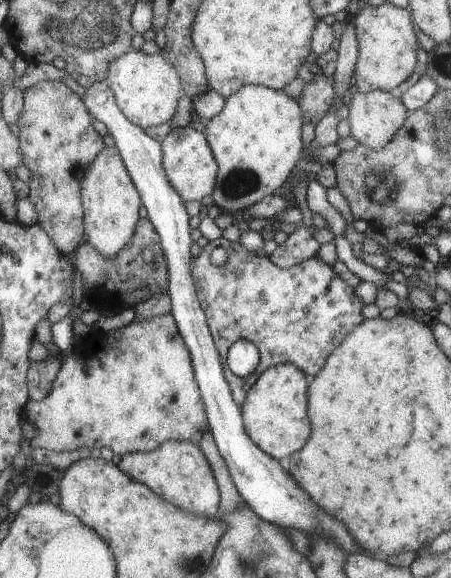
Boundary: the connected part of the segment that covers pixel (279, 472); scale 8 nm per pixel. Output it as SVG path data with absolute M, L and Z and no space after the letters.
M104 80L97 81L85 89L83 105L86 106L91 118L102 122L111 134L114 146L118 148L130 178L142 197L146 217L150 219L162 238L169 274L167 293L170 300L170 313L178 327L178 333L182 335L183 342L190 351L194 377L206 409L208 429L238 494L265 522L277 525L281 529L295 528L307 536L323 535L329 537L338 547L347 549L348 553L370 555L356 544L341 522L323 511L292 479L284 462L271 458L266 452L258 449L247 436L243 428L240 405L236 405L231 398L230 388L223 376L218 352L206 323L206 316L196 297L189 270L189 261L192 257L189 246L192 241L189 237L190 229L187 221L190 216L184 207L186 202L181 200L165 176L161 145L145 134L144 129L130 123L123 116L115 104L112 90Z

